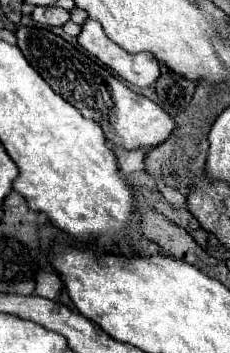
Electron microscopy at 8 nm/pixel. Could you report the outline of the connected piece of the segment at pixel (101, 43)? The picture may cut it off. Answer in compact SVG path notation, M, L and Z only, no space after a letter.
M85 20L81 26L79 34L79 44L97 56L105 66L115 70L123 80L131 82L133 86L147 88L159 78L159 62L151 52L141 52L141 54L129 54L115 42L111 42L101 24L97 20Z

